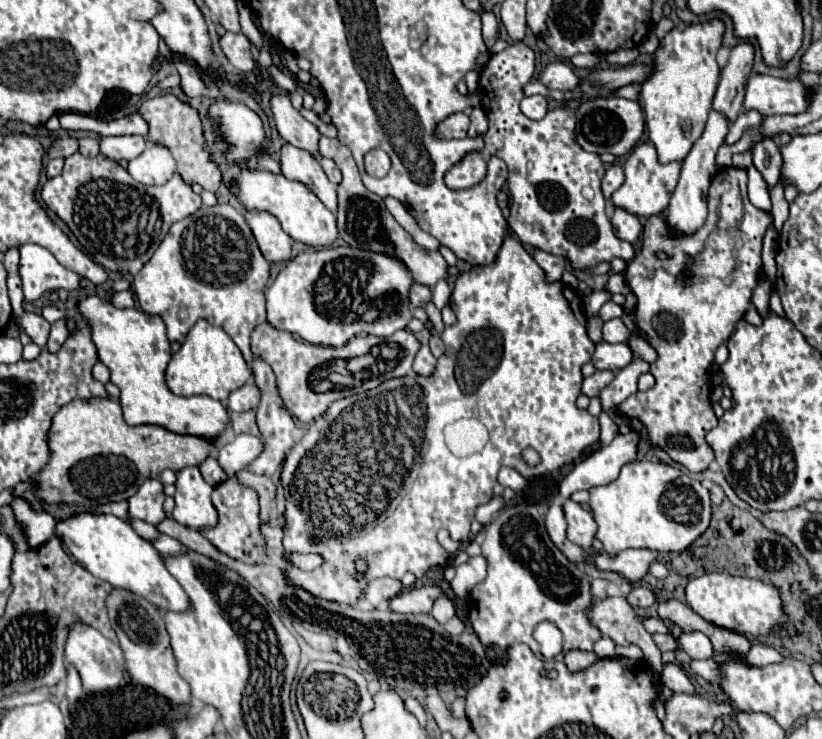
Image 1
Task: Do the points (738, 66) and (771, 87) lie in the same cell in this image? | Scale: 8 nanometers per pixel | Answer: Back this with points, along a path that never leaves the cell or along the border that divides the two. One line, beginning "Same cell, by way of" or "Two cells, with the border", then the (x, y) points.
Two cells, with the border (743, 110), (743, 100), (745, 97), (746, 81), (747, 78), (753, 73)

